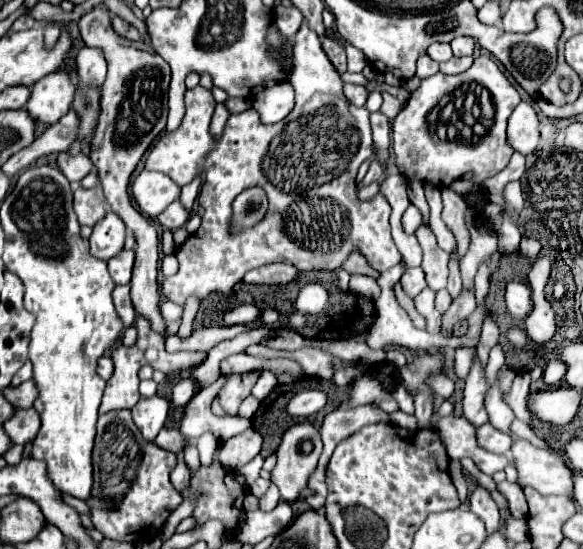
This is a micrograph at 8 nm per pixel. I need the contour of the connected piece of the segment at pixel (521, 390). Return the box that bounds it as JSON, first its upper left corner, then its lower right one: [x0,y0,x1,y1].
[504,373,532,428]

